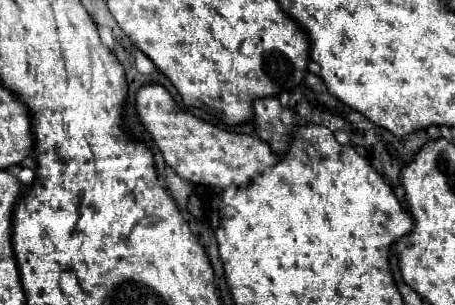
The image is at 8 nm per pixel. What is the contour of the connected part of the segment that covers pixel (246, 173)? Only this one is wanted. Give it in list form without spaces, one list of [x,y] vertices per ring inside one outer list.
[[[143,85],[135,95],[135,105],[143,129],[159,147],[165,163],[173,171],[177,171],[179,177],[191,183],[209,187],[237,187],[269,171],[277,163],[269,145],[263,143],[259,137],[231,133],[203,119],[193,117],[191,113],[185,113],[177,107],[177,103],[163,85]]]

